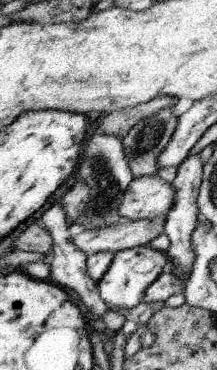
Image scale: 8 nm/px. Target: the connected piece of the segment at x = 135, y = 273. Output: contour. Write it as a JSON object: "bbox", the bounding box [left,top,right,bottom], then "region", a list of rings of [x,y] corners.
{"bbox":[96,245,167,309],"region":[[[149,245],[131,247],[113,254],[109,266],[96,282],[99,296],[107,308],[110,304],[131,309],[141,307],[143,291],[167,268],[165,255],[165,251],[153,249]]]}

